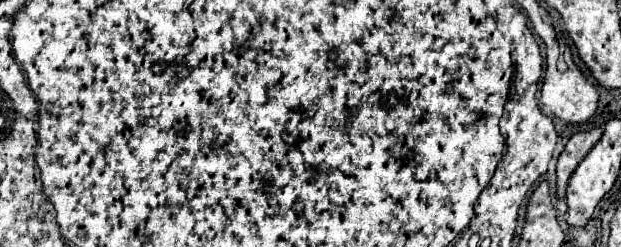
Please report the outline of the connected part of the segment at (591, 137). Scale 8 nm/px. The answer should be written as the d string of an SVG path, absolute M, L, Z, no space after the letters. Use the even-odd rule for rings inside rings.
M595 127L585 133L575 133L565 145L557 163L557 197L559 199L565 197L565 189L567 189L571 173L577 169L577 165L585 159L585 155L593 149L593 145L599 139L601 139L601 129Z

